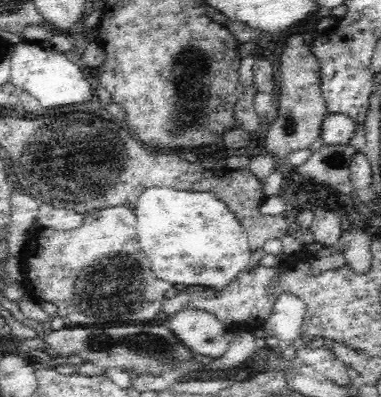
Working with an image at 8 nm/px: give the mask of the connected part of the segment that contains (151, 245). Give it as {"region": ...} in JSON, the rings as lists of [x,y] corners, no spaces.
{"region":[[[147,187],[137,197],[133,208],[138,242],[149,258],[151,271],[160,280],[172,283],[178,288],[201,286],[221,291],[252,265],[249,259],[252,251],[243,226],[228,207],[211,194],[178,191],[170,187]]]}

